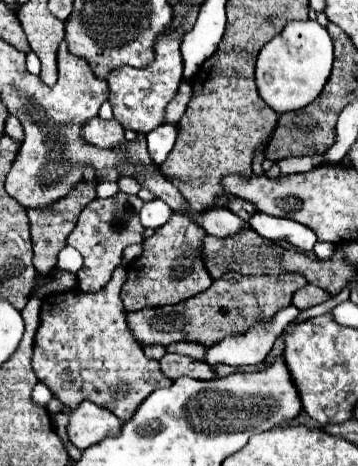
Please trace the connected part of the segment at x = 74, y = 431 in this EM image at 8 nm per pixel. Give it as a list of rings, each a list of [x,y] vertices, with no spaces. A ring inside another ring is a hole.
[[[83,402],[75,410],[69,412],[71,422],[67,426],[69,440],[79,450],[87,450],[87,446],[93,446],[93,442],[101,442],[107,436],[119,434],[123,428],[123,422],[115,418],[107,408],[95,406],[93,402]]]

